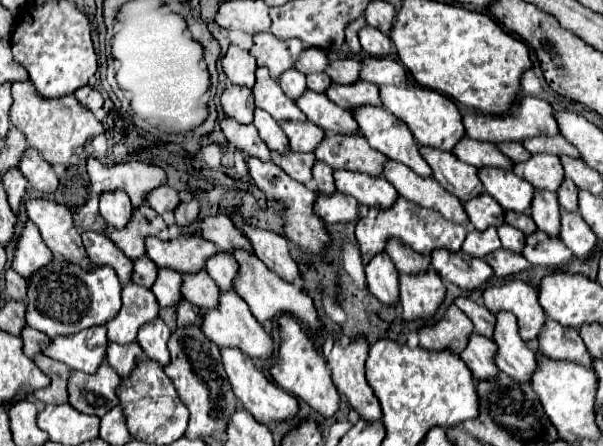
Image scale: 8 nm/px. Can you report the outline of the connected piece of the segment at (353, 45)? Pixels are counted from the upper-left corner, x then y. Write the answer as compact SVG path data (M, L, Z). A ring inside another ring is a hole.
M358 18L354 22L348 24L346 28L346 44L348 44L348 50L354 54L354 56L360 56L362 54L362 48L360 48L360 42L358 42L358 32L366 26L366 18Z

